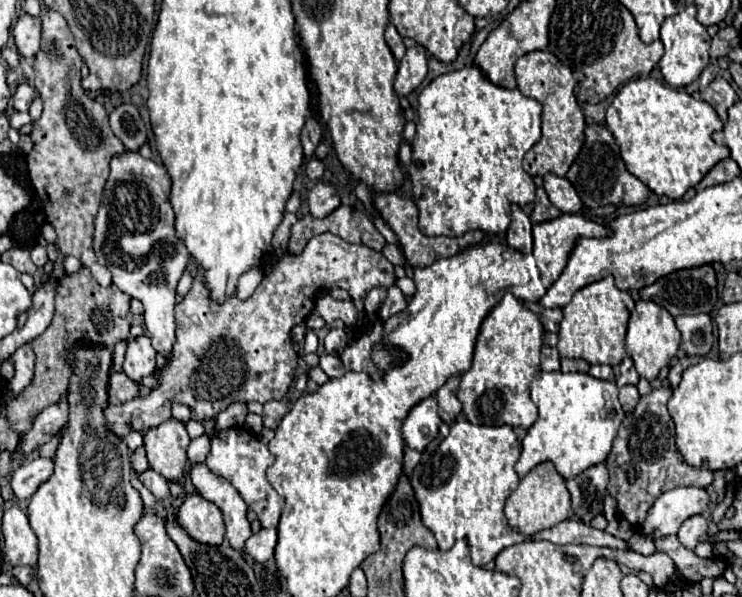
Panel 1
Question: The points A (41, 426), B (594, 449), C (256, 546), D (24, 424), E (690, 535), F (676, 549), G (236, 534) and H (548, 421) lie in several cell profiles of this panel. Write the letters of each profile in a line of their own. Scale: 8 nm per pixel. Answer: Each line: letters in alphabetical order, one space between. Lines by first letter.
A
B H
C
D
E
F
G

